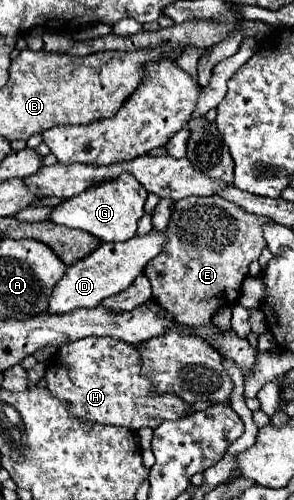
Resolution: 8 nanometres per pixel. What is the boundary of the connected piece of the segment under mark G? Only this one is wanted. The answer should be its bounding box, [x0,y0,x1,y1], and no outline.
[49,174,147,242]

